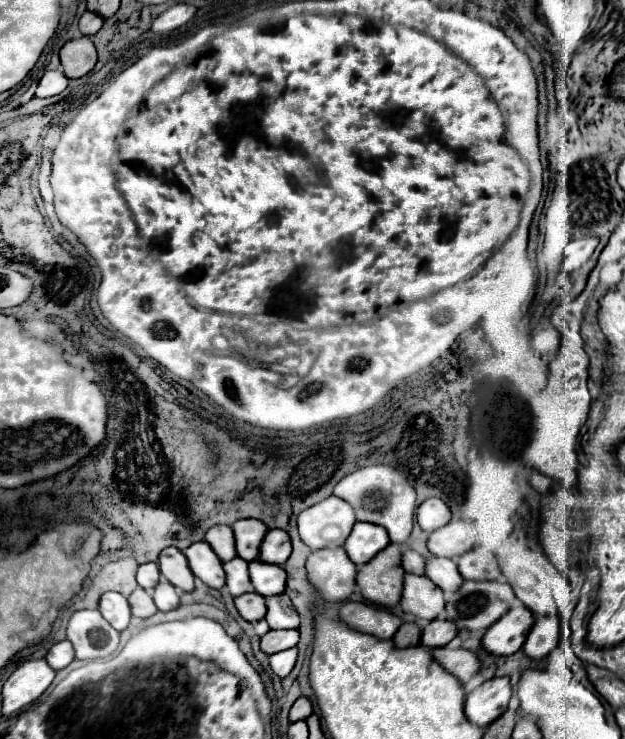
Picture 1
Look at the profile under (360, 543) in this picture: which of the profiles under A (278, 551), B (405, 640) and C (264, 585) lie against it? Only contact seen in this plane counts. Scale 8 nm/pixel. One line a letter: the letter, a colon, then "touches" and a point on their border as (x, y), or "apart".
A: apart
B: apart
C: apart

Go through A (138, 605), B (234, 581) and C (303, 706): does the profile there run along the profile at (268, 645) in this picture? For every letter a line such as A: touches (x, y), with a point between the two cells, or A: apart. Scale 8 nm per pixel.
A: apart
B: apart
C: apart

